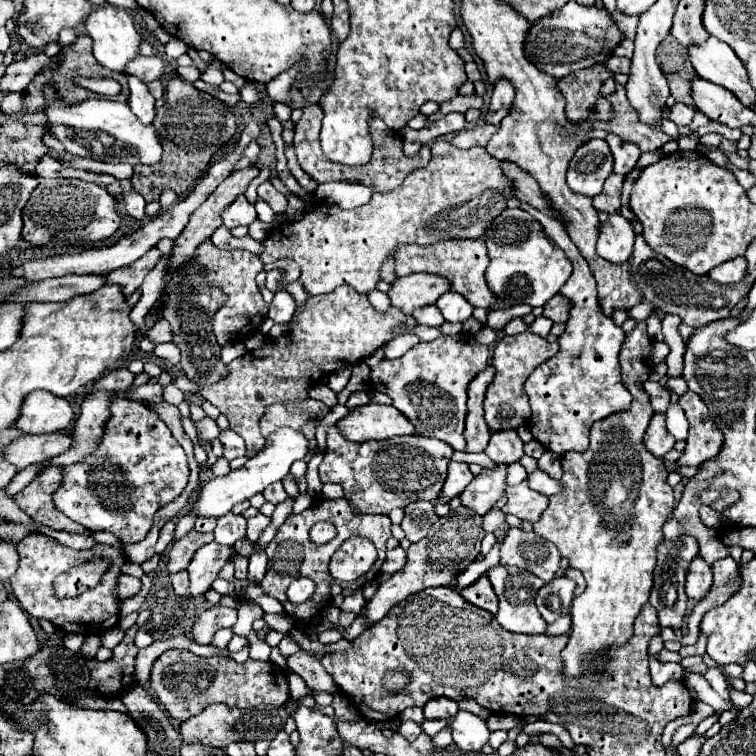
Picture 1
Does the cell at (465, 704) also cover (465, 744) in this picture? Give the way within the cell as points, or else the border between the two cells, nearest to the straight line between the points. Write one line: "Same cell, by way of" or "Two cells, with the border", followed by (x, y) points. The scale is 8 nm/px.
Two cells, with the border (459, 710), (473, 713), (474, 715), (480, 717), (480, 719), (486, 720)

